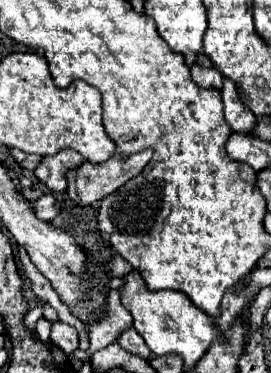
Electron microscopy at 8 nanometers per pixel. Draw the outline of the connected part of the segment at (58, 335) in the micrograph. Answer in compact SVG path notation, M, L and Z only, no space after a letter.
M52 322L50 328L50 340L52 344L56 344L64 354L70 354L78 348L78 332L76 328L64 324L64 322Z

